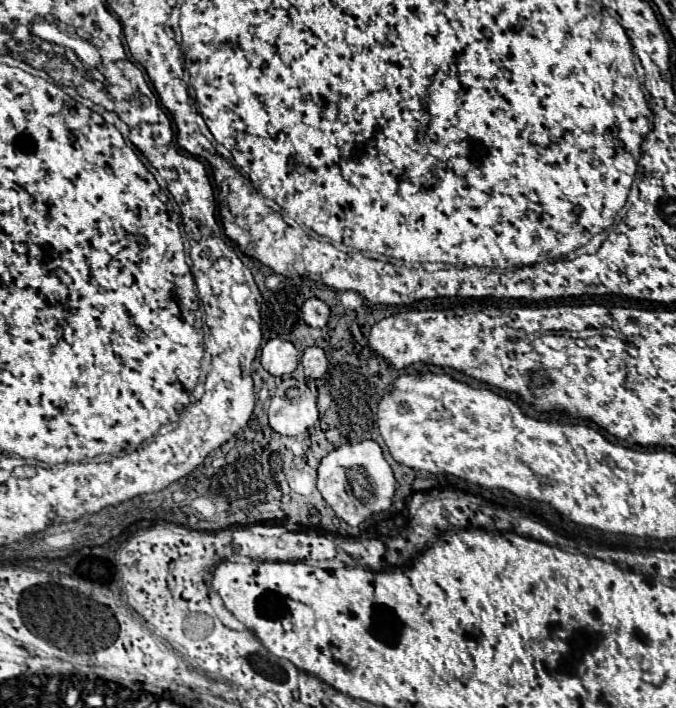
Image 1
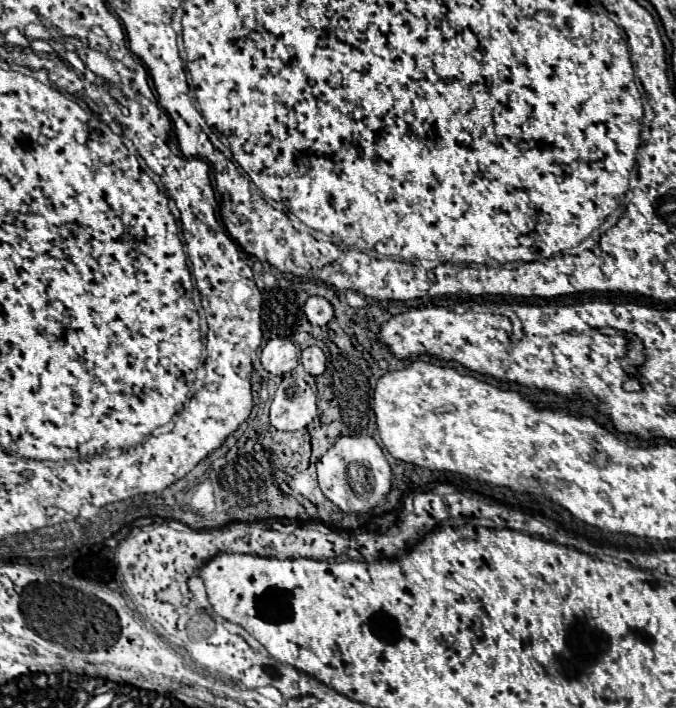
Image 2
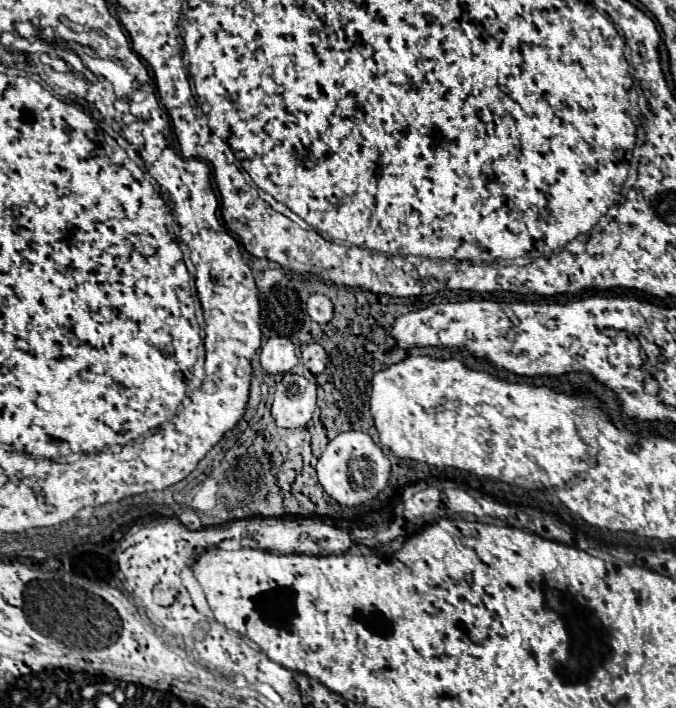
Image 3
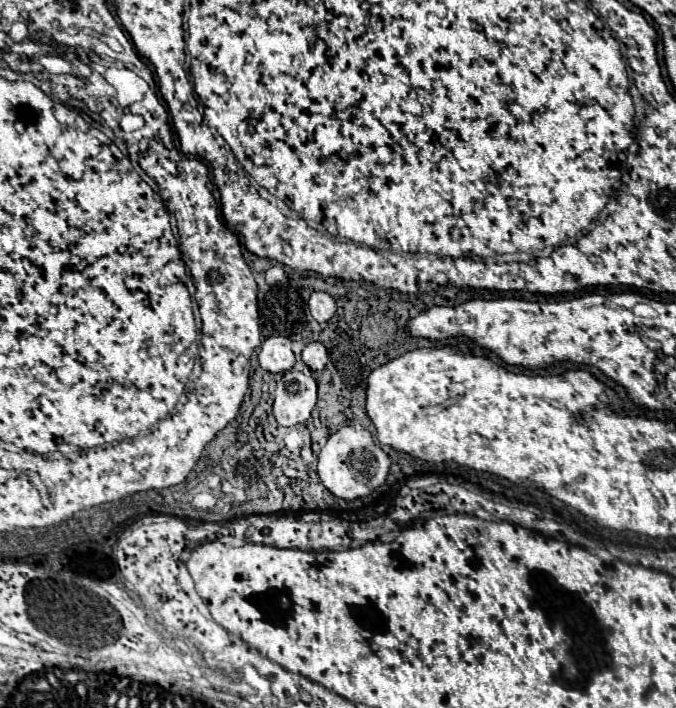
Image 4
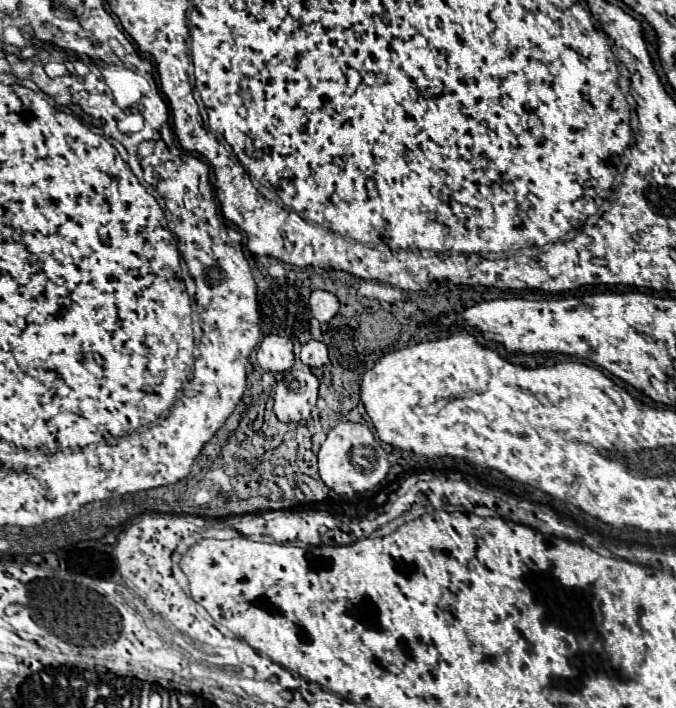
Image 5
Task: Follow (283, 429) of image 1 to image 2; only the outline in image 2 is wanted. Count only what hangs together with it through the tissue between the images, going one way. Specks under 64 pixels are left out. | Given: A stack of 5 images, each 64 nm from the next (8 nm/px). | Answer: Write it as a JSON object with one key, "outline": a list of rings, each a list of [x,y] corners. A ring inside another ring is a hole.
{"outline":[[[284,374],[270,406],[270,422],[278,430],[302,430],[316,416],[316,392],[304,378]]]}

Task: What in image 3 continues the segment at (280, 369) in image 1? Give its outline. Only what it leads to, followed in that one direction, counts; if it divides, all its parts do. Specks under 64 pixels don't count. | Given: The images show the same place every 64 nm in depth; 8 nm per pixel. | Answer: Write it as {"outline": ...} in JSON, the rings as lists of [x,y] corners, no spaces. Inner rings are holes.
{"outline":[[[270,338],[260,352],[260,364],[270,374],[290,372],[298,358],[294,354],[294,344],[288,338]]]}

